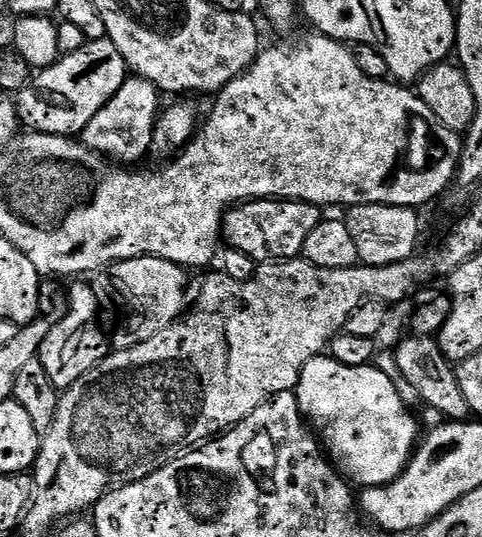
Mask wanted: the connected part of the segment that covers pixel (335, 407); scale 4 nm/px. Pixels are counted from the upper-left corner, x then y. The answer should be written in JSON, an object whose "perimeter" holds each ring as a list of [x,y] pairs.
{"perimeter":[[[318,357],[307,361],[307,365],[301,370],[295,394],[302,416],[311,424],[333,466],[350,484],[361,489],[378,487],[401,476],[419,442],[419,423],[416,418],[413,420],[414,412],[400,399],[392,379],[379,368],[374,365],[348,367],[332,357]]]}

